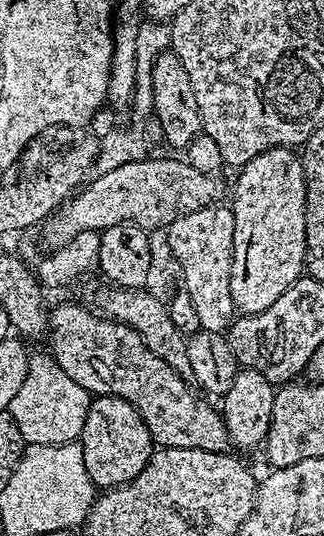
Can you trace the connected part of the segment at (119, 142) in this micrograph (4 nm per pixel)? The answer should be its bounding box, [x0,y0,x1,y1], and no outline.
[94,20,172,174]

